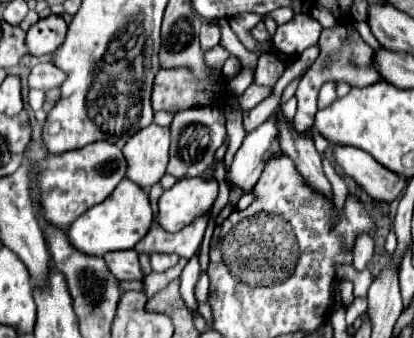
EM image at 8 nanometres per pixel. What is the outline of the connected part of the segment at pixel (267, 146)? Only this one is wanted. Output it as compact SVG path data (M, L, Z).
M268 119L258 129L248 133L244 137L242 147L236 151L232 165L226 171L226 185L232 189L240 189L244 193L250 193L254 183L258 181L264 161L270 153L278 153L278 129L274 125L274 119Z

